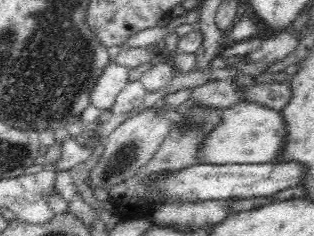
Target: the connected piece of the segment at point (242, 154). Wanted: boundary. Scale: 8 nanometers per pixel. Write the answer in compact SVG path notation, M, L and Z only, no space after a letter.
M238 102L221 113L221 123L198 149L198 163L227 165L271 163L280 159L286 145L287 129L279 111L256 103Z

